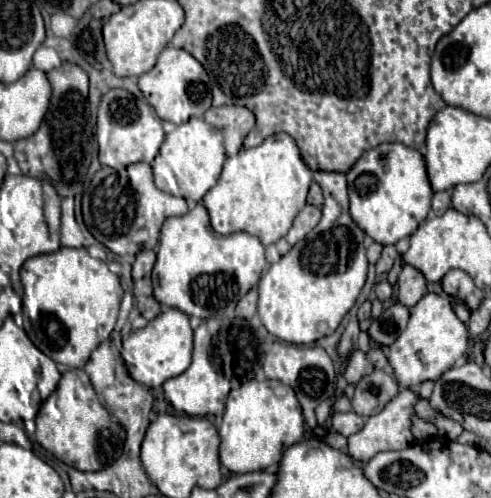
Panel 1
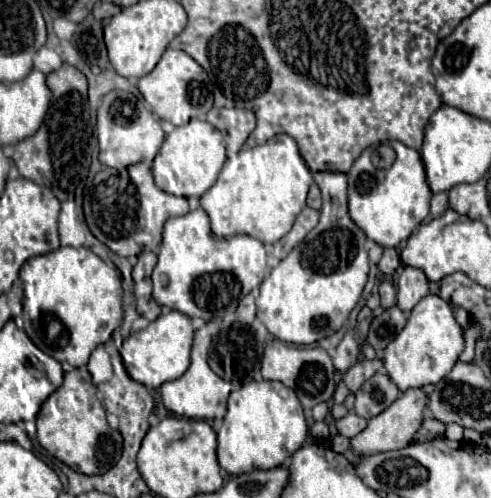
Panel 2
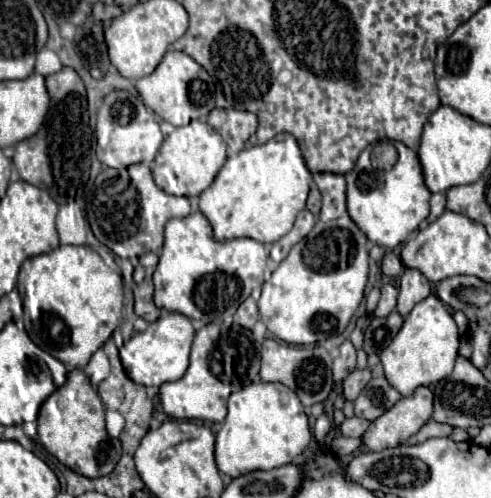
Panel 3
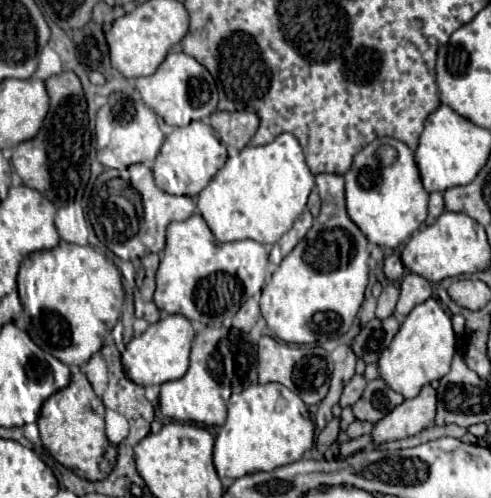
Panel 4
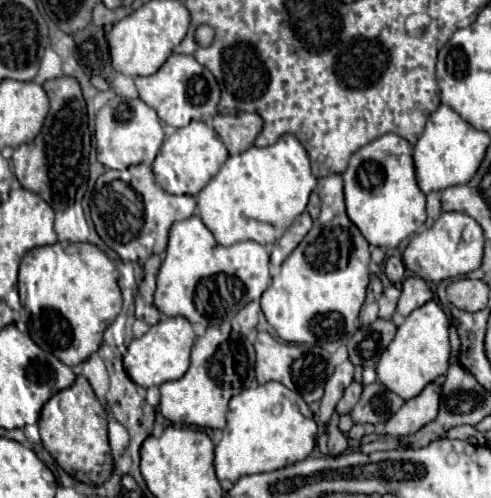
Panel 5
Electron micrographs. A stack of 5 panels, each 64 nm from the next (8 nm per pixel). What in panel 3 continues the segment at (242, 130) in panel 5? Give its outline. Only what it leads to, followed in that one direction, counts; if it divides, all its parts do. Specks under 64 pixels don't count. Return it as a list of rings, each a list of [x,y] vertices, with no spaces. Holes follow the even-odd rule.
[[[212,110],[208,122],[224,136],[230,154],[240,152],[258,126],[258,118],[246,110]]]

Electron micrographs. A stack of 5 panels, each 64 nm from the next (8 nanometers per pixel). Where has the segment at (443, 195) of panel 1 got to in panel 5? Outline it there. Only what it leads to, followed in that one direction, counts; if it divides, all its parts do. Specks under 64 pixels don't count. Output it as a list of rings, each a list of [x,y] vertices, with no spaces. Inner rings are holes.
[[[430,192],[428,194],[428,220],[426,226],[432,226],[434,220],[442,214],[442,204],[440,204],[440,192]]]

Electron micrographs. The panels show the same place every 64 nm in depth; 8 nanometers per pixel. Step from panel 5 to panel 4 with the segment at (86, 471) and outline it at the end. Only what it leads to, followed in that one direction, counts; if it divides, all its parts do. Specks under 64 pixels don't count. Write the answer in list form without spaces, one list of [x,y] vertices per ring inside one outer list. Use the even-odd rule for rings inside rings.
[[[76,370],[66,388],[52,394],[40,410],[40,438],[44,448],[68,470],[86,480],[104,480],[116,466],[116,446],[110,444],[104,432],[104,404],[94,394],[84,372]]]

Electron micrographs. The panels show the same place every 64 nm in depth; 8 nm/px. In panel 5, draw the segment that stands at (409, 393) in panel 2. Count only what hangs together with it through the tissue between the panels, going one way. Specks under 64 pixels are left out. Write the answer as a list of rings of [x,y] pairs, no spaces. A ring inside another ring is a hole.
[[[428,384],[416,398],[406,400],[400,412],[396,412],[396,416],[390,416],[386,420],[384,434],[402,438],[410,436],[412,432],[418,432],[420,428],[424,428],[424,424],[436,418],[438,402],[440,402],[440,386]]]

